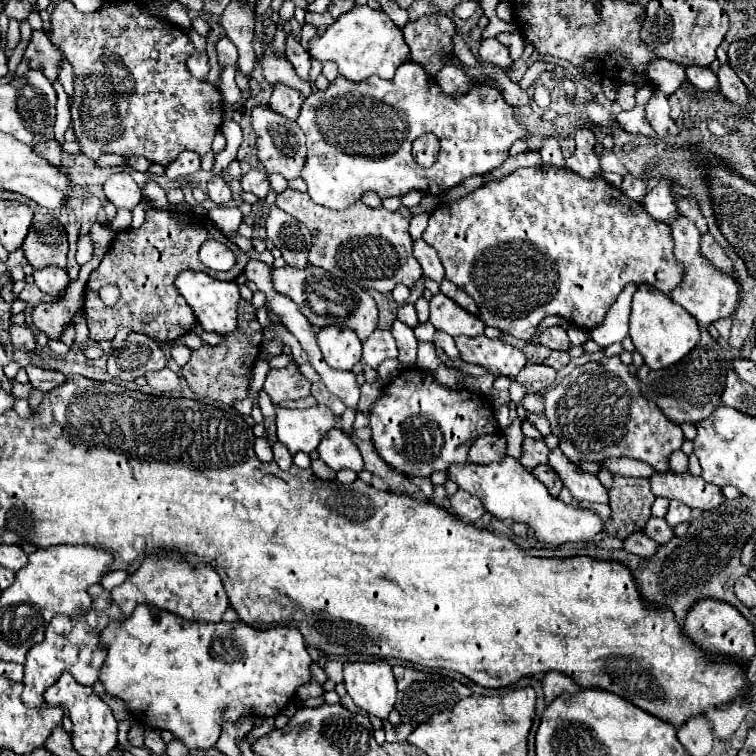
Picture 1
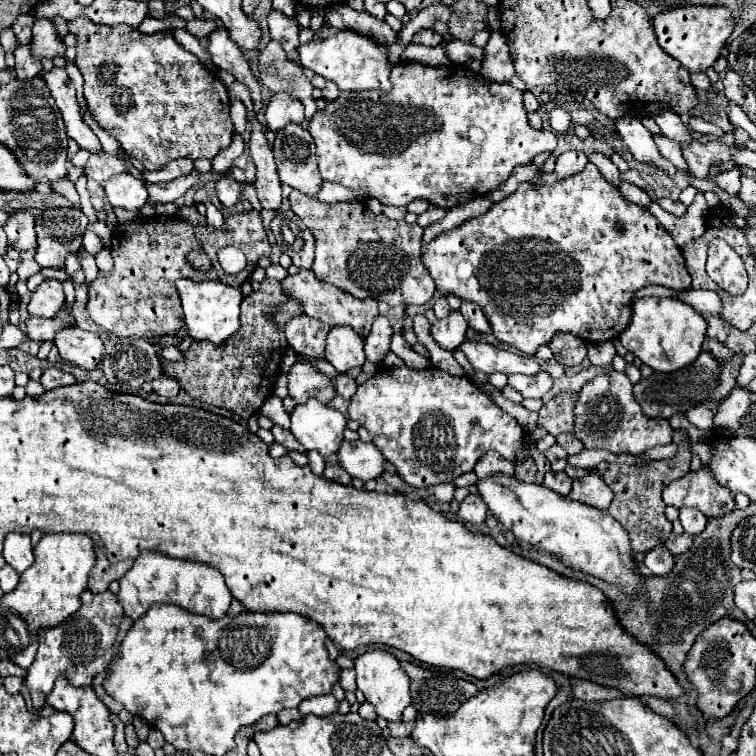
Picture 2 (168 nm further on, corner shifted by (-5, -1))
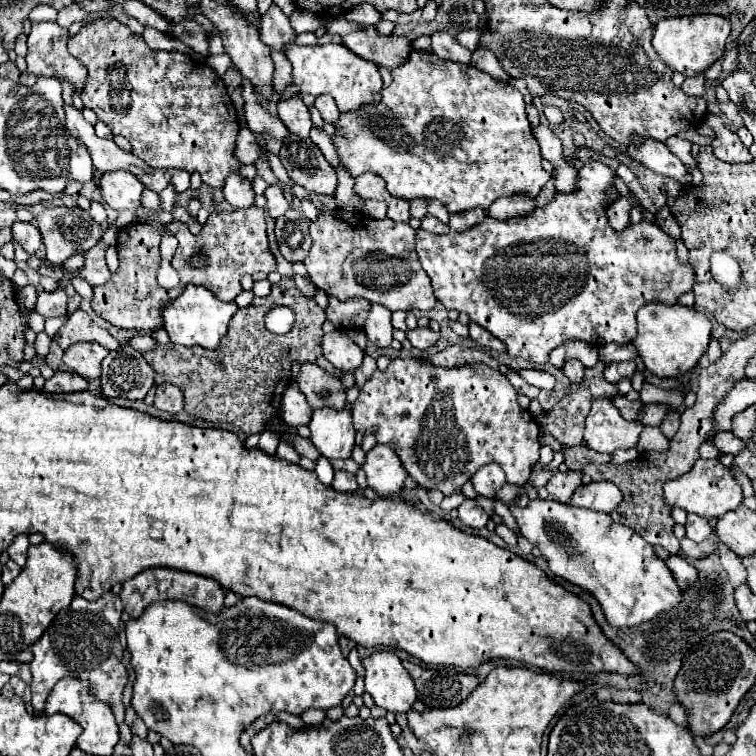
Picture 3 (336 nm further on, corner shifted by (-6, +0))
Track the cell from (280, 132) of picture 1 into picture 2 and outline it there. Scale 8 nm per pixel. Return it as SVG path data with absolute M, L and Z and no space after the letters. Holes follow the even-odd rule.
M287 124L275 132L273 142L277 172L283 184L297 188L309 196L315 196L321 186L321 176L317 170L315 142L305 126Z

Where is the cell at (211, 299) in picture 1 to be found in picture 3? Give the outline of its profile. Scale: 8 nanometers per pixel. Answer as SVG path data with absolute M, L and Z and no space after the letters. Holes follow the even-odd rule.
M188 285L182 295L174 299L168 307L162 309L162 319L164 319L164 329L174 345L184 345L184 347L194 347L200 345L202 349L214 349L218 347L220 339L228 331L228 321L234 317L238 305L236 303L224 303L218 297L212 295L210 289L198 287L198 285Z

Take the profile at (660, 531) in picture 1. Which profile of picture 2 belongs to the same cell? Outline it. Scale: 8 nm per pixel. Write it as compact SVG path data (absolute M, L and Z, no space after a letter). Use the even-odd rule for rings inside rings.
M669 534L669 538L665 540L665 548L669 552L673 552L673 556L679 556L679 554L683 554L683 552L689 550L691 542L693 542L693 538L689 534L681 534L681 536Z

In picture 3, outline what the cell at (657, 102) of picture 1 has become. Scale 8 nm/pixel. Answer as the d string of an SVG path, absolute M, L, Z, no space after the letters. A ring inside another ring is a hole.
M705 114L704 122L716 131L716 137L712 141L714 155L726 163L750 163L752 155L748 147L742 145L738 135L730 131L720 117L713 114Z

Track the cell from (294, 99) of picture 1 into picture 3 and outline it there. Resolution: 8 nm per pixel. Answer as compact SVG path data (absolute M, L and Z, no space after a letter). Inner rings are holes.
M300 97L278 101L278 117L288 127L290 133L294 133L298 137L304 137L304 139L310 135L310 129L312 129L310 111L302 103Z

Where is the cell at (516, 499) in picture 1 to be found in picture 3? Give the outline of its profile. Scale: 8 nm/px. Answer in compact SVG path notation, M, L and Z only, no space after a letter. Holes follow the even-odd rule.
M534 499L534 501L528 501L526 507L520 507L516 501L512 501L508 507L512 515L516 517L520 533L530 543L534 543L540 549L540 553L546 557L550 571L586 589L600 603L604 617L612 627L636 627L644 621L658 617L664 611L670 611L670 607L678 607L682 599L682 589L676 585L672 571L666 567L662 559L656 557L654 547L650 543L646 543L634 529L614 523L608 513L562 505L552 499L546 499L546 501Z

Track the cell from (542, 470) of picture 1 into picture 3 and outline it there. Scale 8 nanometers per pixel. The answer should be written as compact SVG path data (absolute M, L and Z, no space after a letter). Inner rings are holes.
M566 471L566 473L554 473L554 477L548 481L546 489L550 493L550 499L568 503L576 487L582 485L582 473L580 471Z

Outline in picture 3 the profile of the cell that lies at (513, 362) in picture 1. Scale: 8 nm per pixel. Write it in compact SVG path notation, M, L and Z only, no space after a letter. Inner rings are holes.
M524 369L524 371L520 371L520 375L522 375L530 385L534 385L534 387L538 387L538 389L548 389L548 391L552 391L554 385L556 385L556 379L554 379L550 373L546 373L546 371Z

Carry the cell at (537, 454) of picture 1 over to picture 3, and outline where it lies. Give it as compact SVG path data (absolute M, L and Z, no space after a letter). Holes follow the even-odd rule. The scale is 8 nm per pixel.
M584 445L564 447L562 453L564 453L564 463L566 463L566 467L568 467L568 469L574 469L574 471L580 471L580 469L586 467L588 463L608 463L608 461L612 461L612 455L592 451L592 449L588 449L588 447L584 447Z

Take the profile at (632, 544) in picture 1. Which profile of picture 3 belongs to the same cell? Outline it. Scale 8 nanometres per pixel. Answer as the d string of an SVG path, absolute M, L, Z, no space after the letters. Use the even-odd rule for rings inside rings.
M672 555L666 559L666 565L670 567L670 571L674 573L678 585L684 589L684 587L690 587L690 585L696 585L698 581L698 571L694 565L690 565L684 557L680 555Z

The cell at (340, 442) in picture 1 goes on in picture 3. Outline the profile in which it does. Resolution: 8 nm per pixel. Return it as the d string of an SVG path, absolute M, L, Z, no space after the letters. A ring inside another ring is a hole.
M376 445L372 451L368 451L362 469L366 471L368 487L380 497L400 493L404 489L404 479L408 477L398 455L388 445Z

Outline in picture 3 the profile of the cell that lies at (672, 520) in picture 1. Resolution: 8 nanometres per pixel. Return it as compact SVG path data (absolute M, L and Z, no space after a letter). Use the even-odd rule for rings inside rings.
M694 513L688 515L688 521L686 521L686 537L700 543L704 539L708 539L712 535L712 527L708 523L708 519L704 517L698 517Z

